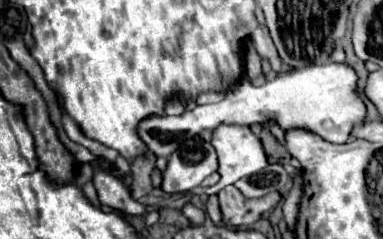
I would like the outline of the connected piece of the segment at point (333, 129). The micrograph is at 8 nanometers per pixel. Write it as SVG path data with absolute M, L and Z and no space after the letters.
M330 61L324 65L278 73L276 79L266 81L260 87L244 81L244 85L236 85L234 89L230 89L220 103L198 105L196 109L186 111L178 117L148 117L140 123L138 133L148 149L156 153L156 157L170 157L182 141L198 135L204 129L214 131L220 125L266 125L268 121L276 121L282 131L300 127L304 131L320 135L330 143L346 143L352 129L366 123L366 105L358 93L358 73L346 63Z

